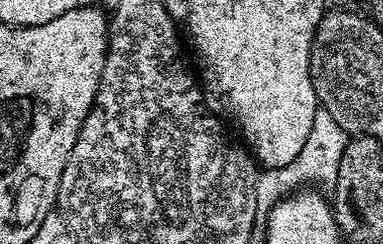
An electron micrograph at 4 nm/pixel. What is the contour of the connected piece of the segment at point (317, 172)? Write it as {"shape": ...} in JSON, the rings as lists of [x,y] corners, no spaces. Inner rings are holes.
{"shape":[[[319,108],[317,115],[312,119],[312,131],[304,143],[304,151],[292,159],[284,167],[275,169],[263,168],[258,175],[256,183],[256,199],[258,208],[262,211],[269,211],[282,200],[283,197],[295,192],[299,187],[306,187],[309,181],[315,181],[318,185],[333,186],[338,177],[338,168],[340,167],[340,155],[344,155],[344,147],[348,140],[348,134],[328,111]]]}

